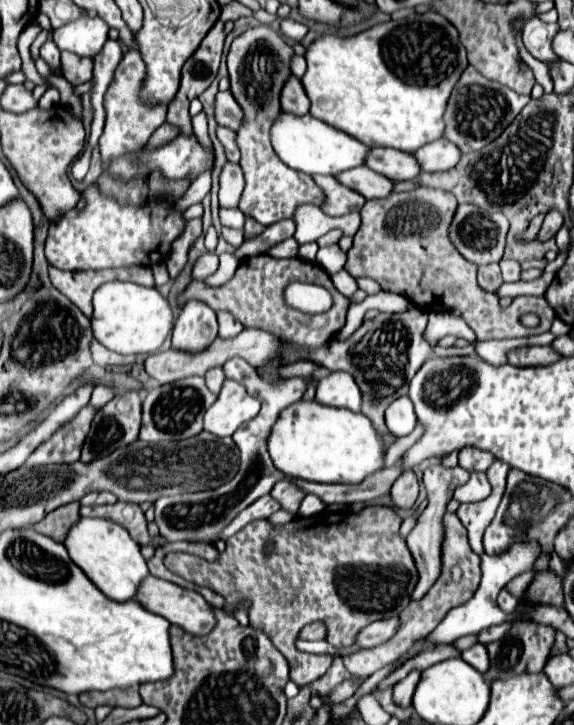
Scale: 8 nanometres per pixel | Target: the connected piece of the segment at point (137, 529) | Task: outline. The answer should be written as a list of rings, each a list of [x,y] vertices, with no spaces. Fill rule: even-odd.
[[[117,502],[117,504],[109,504],[109,506],[95,506],[93,512],[83,512],[83,516],[107,518],[111,522],[117,522],[117,524],[125,526],[129,530],[129,534],[133,536],[133,540],[137,540],[137,544],[141,544],[141,546],[147,546],[147,544],[161,546],[163,544],[161,536],[157,536],[157,538],[149,536],[147,518],[137,504]]]

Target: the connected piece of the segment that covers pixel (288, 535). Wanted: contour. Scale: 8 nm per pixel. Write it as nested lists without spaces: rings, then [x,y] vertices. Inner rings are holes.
[[[367,506],[361,514],[353,516],[349,512],[325,510],[311,518],[293,518],[291,522],[281,526],[275,526],[269,520],[255,520],[227,540],[227,548],[219,554],[217,560],[209,562],[201,556],[177,552],[165,556],[165,566],[189,582],[207,588],[211,586],[211,590],[215,590],[225,598],[223,610],[231,616],[235,614],[237,606],[243,600],[249,600],[251,626],[267,632],[275,648],[287,658],[291,666],[291,680],[297,686],[307,686],[319,680],[329,670],[333,656],[309,654],[297,650],[295,642],[299,640],[299,632],[303,626],[311,622],[323,622],[327,628],[325,640],[335,648],[345,648],[353,644],[353,636],[357,636],[361,628],[379,618],[397,616],[409,604],[413,584],[417,582],[417,570],[413,558],[409,556],[405,540],[399,536],[399,526],[401,526],[399,514],[389,506]],[[267,546],[273,546],[271,552],[265,550]]]

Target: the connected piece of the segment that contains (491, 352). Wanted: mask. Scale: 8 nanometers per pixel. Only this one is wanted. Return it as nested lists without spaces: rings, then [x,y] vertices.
[[[551,332],[539,334],[539,336],[531,336],[531,338],[515,338],[515,340],[487,340],[487,342],[479,342],[475,340],[475,352],[479,358],[483,358],[489,364],[505,364],[507,362],[507,350],[511,348],[519,348],[519,346],[549,346],[551,340],[555,336]]]

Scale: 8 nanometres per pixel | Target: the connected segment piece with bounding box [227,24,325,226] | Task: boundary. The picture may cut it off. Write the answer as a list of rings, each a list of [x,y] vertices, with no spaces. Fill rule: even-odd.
[[[261,24],[245,30],[231,44],[227,54],[227,68],[231,78],[231,94],[243,110],[243,122],[237,130],[237,146],[241,150],[241,168],[245,174],[245,190],[239,200],[239,210],[253,216],[259,224],[269,226],[283,218],[293,218],[297,208],[313,204],[317,208],[325,202],[325,192],[307,174],[285,166],[271,146],[271,126],[281,114],[281,90],[291,78],[293,48],[271,26]]]

